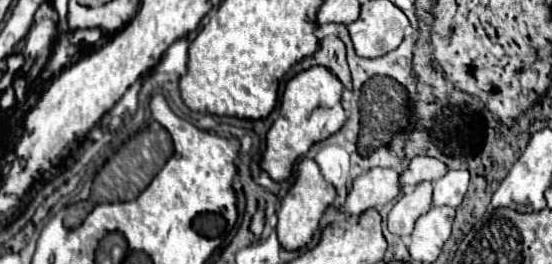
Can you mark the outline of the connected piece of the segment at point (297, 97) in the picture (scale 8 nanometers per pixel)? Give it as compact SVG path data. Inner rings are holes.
M312 66L304 72L298 72L286 84L280 102L280 118L274 120L266 134L266 150L260 160L260 168L268 172L272 180L284 182L292 172L292 164L300 156L304 156L314 142L326 140L342 128L342 124L346 122L346 114L340 104L342 90L344 88L340 80L328 68L322 66Z

